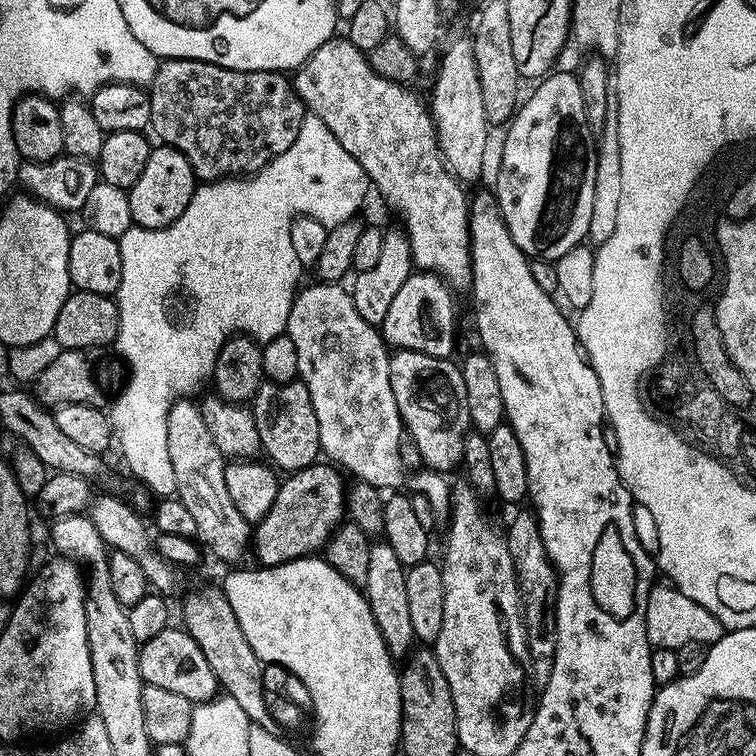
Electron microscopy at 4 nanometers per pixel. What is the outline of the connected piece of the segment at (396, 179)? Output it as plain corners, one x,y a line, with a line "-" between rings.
333,38
325,42
322,46
318,46
318,50
314,50
314,54
310,54
310,58
305,64
300,65
294,72
294,83
296,93
303,100
305,109
316,119
321,120
324,125
334,134
334,138
338,138
338,142
342,142
342,150
346,150
346,154
350,154
362,166
364,175
369,181
380,191
380,196
401,216
402,227
404,233
408,235
410,242
410,250
412,251
412,263
417,269
425,272
435,272
436,275
443,278
448,283
448,287
453,290
471,289
472,287
472,255
470,254
470,230
468,229
468,209
470,207
469,197
464,197
461,181
452,175
449,167
444,162
443,156
440,154
440,143
436,137
436,124
432,120
432,114
429,105
416,92
411,92
411,87
394,82
390,78
382,78
382,74
378,74
370,66
368,57
358,46
354,46
354,42
350,42
347,38

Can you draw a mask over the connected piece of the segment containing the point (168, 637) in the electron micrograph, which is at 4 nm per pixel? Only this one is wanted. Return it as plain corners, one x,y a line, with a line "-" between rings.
169,626
163,628
154,638
143,641
139,645
138,670
145,684
162,686
162,690
174,690
174,694
182,694
182,698
201,704
217,695
218,685
214,670
210,670
210,662
206,662
206,654
198,642
183,627

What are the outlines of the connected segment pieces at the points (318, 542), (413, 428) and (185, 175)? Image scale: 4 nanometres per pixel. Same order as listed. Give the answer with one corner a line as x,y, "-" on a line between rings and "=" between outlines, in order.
317,462
306,466
302,470
285,475
280,482
278,498
274,498
274,506
270,506
270,510
255,525
255,563
265,568
273,568
279,564
296,560
300,556
310,556
319,553
323,549
325,542
332,536
332,531
340,527
346,516
346,481
344,482
343,478
345,479
341,469
328,462
=
401,348
393,351
388,357
388,365
390,366
390,390
394,390
394,402
398,406
398,414
403,431
410,437
414,438
418,451
423,460
423,467
431,468
433,472
451,473
451,468
459,469
464,458
464,443
468,437
468,433
472,428
470,422
470,410
466,410
466,382
462,382
462,374
460,373
460,364
443,356
431,356
425,352
415,352
414,350
406,350
=
153,147
150,158
142,170
142,178
127,189
132,222
138,228
168,228
190,206
192,195
196,193
198,181
192,173
190,162
176,148

